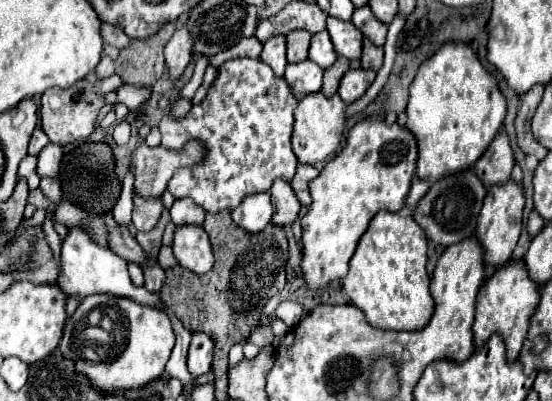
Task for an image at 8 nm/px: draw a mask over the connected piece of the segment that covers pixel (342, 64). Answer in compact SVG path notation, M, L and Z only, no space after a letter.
M338 57L336 63L324 71L324 85L322 85L322 93L328 95L328 97L332 97L332 95L338 91L340 79L344 77L344 73L346 73L348 69L350 69L350 59Z

